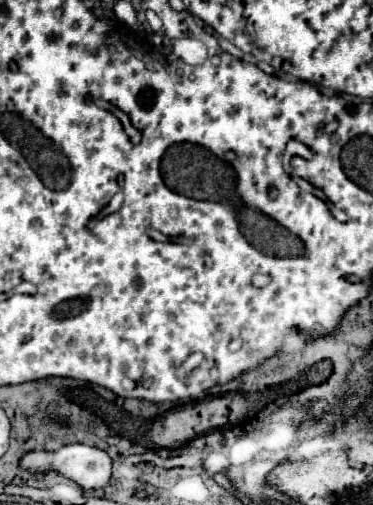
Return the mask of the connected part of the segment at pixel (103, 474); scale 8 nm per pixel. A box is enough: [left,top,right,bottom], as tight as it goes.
[21,444,111,488]

